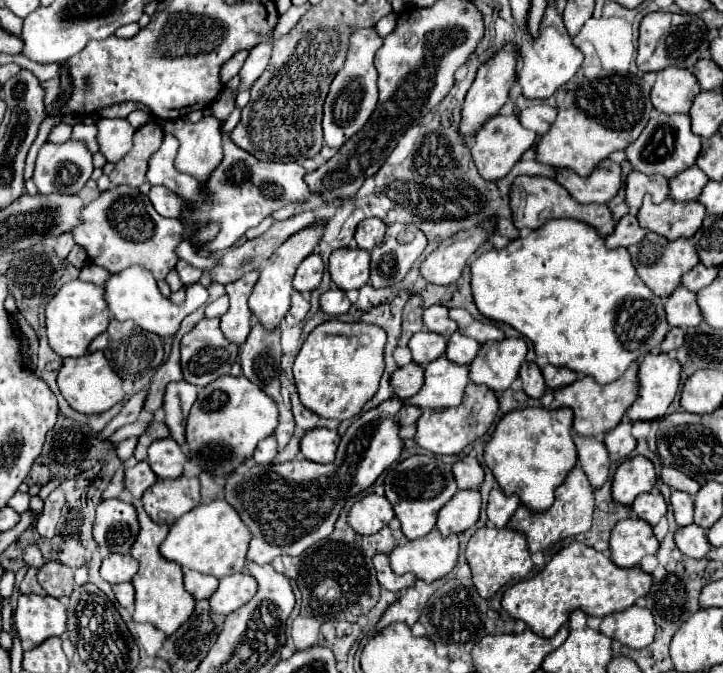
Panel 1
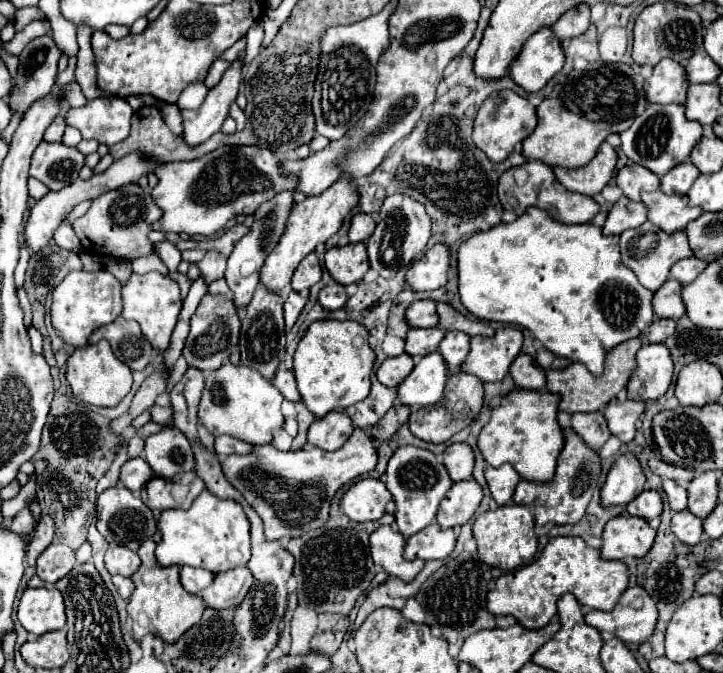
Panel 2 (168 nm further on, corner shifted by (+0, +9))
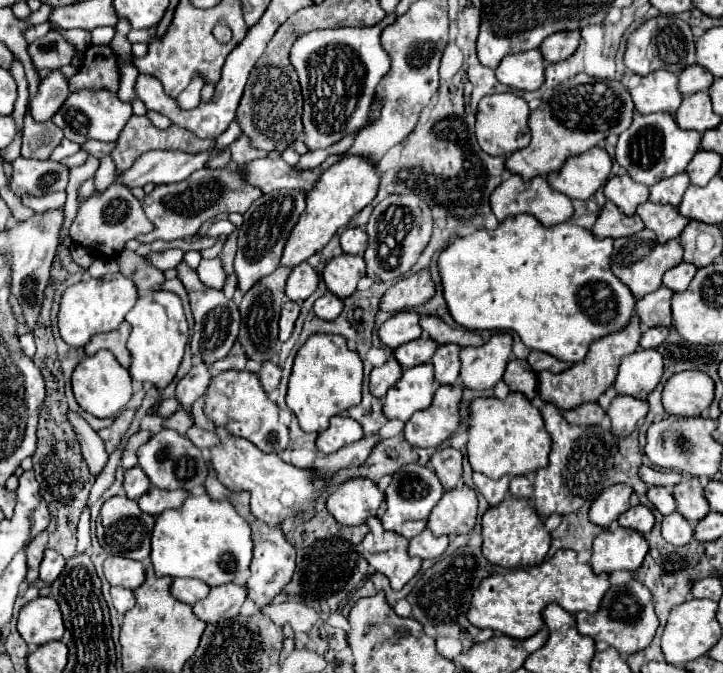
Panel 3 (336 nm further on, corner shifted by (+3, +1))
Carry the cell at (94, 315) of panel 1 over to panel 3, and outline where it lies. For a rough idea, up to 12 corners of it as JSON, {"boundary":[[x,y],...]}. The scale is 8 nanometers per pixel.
{"boundary":[[134,282],[66,288],[58,328],[70,346],[112,332],[138,300]]}

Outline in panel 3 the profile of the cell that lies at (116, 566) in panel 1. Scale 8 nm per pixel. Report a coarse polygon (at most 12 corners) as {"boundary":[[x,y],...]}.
{"boundary":[[108,556],[104,576],[112,586],[136,590],[146,578],[144,562]]}

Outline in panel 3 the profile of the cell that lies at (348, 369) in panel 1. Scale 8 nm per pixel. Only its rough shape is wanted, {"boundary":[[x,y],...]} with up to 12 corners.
{"boundary":[[342,336],[298,350],[286,406],[306,432],[360,402],[362,360]]}

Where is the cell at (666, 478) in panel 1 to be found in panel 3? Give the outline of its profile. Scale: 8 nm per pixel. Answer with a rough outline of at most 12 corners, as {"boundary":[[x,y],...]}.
{"boundary":[[640,468],[646,486],[676,486],[678,472]]}

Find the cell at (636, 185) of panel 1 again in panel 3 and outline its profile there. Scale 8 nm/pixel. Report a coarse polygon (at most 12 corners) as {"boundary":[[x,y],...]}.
{"boundary":[[628,174],[606,182],[604,194],[626,216],[648,200],[648,188]]}

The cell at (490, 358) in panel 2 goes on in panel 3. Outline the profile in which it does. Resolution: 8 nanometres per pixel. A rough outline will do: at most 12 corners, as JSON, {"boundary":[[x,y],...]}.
{"boundary":[[498,332],[460,350],[460,380],[492,388],[510,358],[512,336]]}

